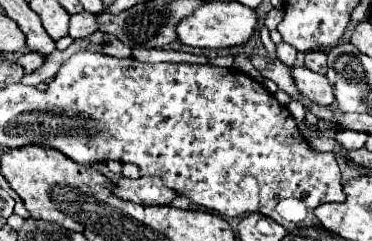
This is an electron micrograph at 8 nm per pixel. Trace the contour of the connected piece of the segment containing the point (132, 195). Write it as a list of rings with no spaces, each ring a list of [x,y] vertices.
[[[120,177],[112,187],[112,193],[124,201],[140,205],[168,205],[176,197],[176,193],[170,191],[158,177],[140,177],[140,179]]]

